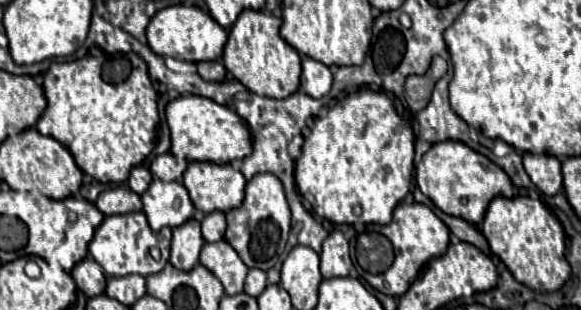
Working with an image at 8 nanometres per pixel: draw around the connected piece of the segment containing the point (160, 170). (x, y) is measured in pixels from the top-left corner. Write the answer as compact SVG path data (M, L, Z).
M163 153L151 161L151 173L163 181L181 181L187 166L187 160L180 164L171 153Z

